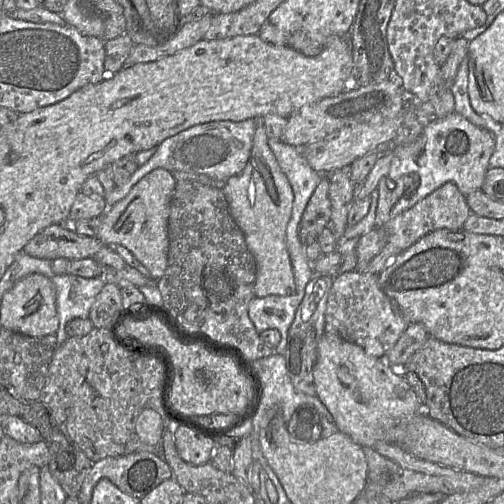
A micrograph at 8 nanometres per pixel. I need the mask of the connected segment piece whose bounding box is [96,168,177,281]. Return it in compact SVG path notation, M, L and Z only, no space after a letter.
M155 169L144 176L124 199L100 216L96 238L104 245L128 249L149 271L154 281L165 274L168 265L170 205L176 184L172 172Z

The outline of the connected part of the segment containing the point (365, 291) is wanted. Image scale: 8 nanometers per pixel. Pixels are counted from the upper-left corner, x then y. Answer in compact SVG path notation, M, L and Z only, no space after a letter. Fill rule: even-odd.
M353 270L333 278L325 312L325 333L336 334L362 347L368 355L381 358L396 344L409 324L381 289L378 274Z

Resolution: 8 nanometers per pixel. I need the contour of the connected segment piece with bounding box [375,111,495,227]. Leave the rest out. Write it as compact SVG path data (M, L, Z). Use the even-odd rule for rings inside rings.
M455 111L446 117L437 118L429 123L421 135L409 145L378 147L375 152L381 155L392 151L393 159L388 174L381 178L378 184L376 227L382 227L389 220L410 209L447 182L455 184L464 196L476 190L481 190L494 149L495 140L489 131L472 124Z

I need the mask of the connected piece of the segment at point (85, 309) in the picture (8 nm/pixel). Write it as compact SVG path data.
M54 272L51 281L56 288L59 328L55 335L60 346L68 338L66 325L75 318L88 318L96 296L106 282L102 277L83 278Z

